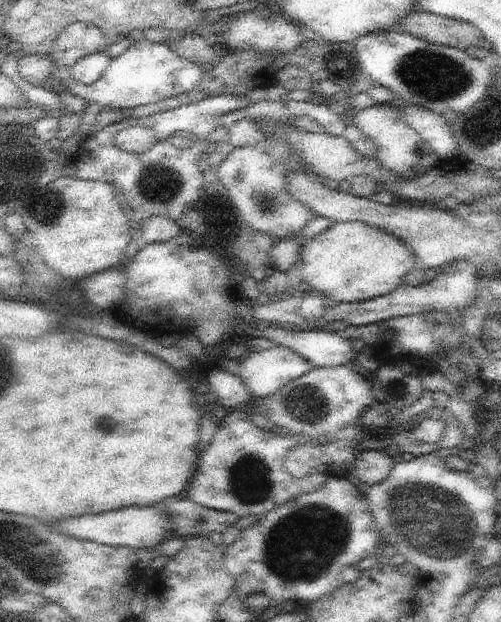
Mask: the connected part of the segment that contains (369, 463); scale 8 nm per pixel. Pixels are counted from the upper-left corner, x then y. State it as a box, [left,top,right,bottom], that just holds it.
[353,449,396,487]

